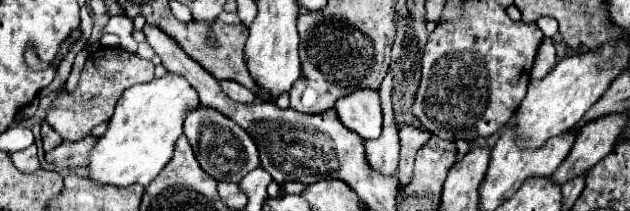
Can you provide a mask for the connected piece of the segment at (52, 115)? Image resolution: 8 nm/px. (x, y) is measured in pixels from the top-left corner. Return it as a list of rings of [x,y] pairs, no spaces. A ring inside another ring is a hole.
[[[100,47],[98,51],[90,53],[78,79],[78,87],[70,93],[62,89],[54,99],[52,107],[46,113],[46,123],[52,125],[56,133],[60,133],[66,141],[78,141],[90,135],[90,131],[108,121],[114,113],[116,101],[120,95],[136,85],[136,83],[150,83],[154,79],[154,63],[138,57],[136,53],[128,53],[122,47]]]

